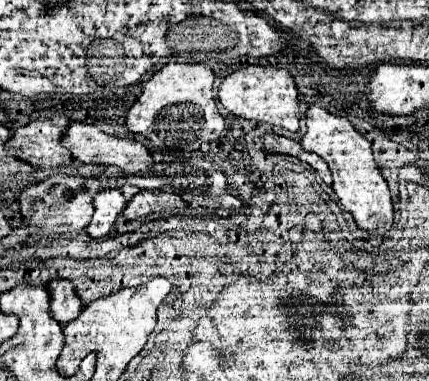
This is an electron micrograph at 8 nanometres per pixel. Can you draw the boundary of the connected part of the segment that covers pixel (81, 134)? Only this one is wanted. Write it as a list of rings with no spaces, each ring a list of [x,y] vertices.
[[[70,123],[66,135],[62,137],[62,145],[72,153],[74,159],[82,163],[96,163],[102,167],[118,167],[126,175],[148,175],[152,171],[152,155],[148,149],[134,139],[120,139],[102,133],[96,125],[88,123]]]

